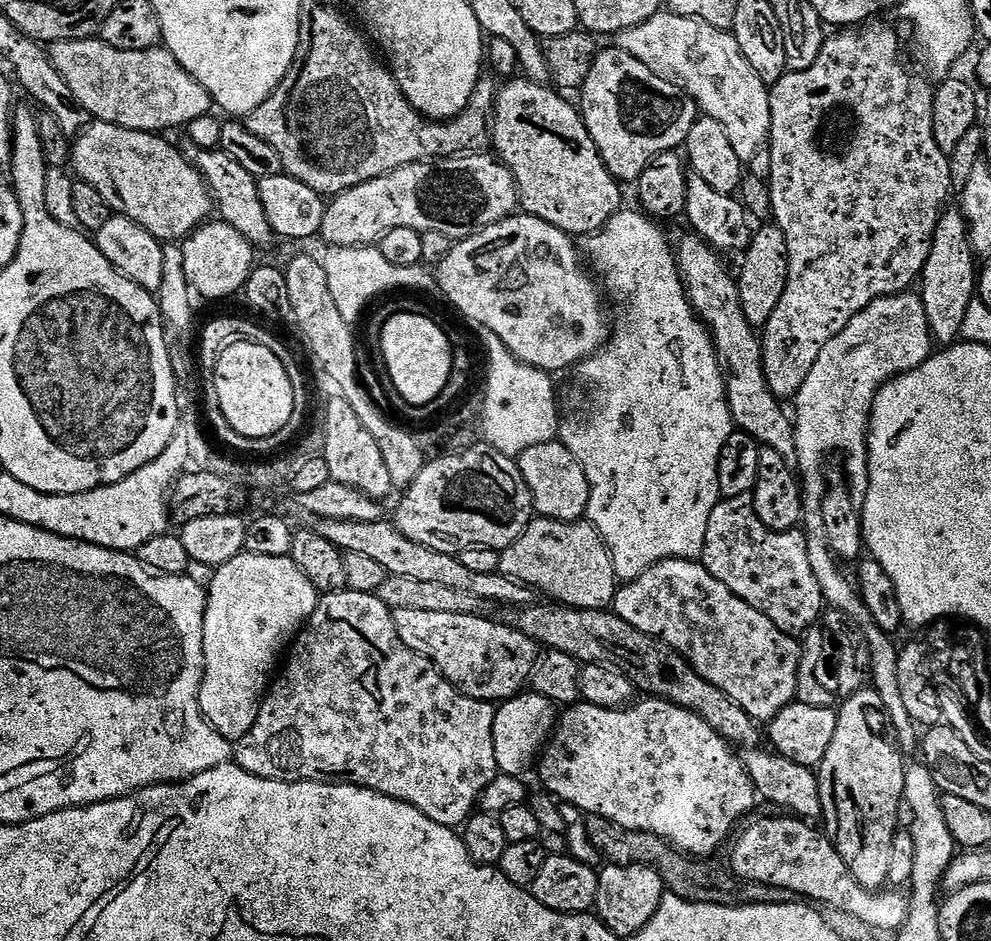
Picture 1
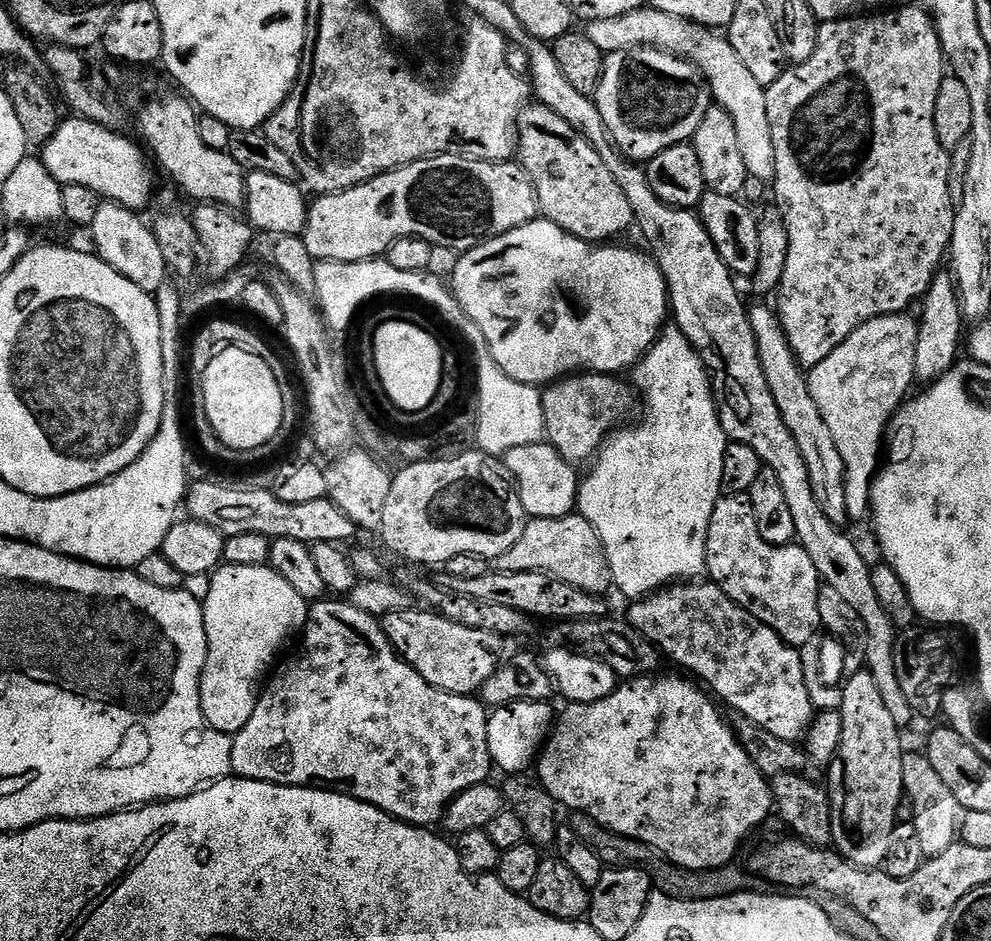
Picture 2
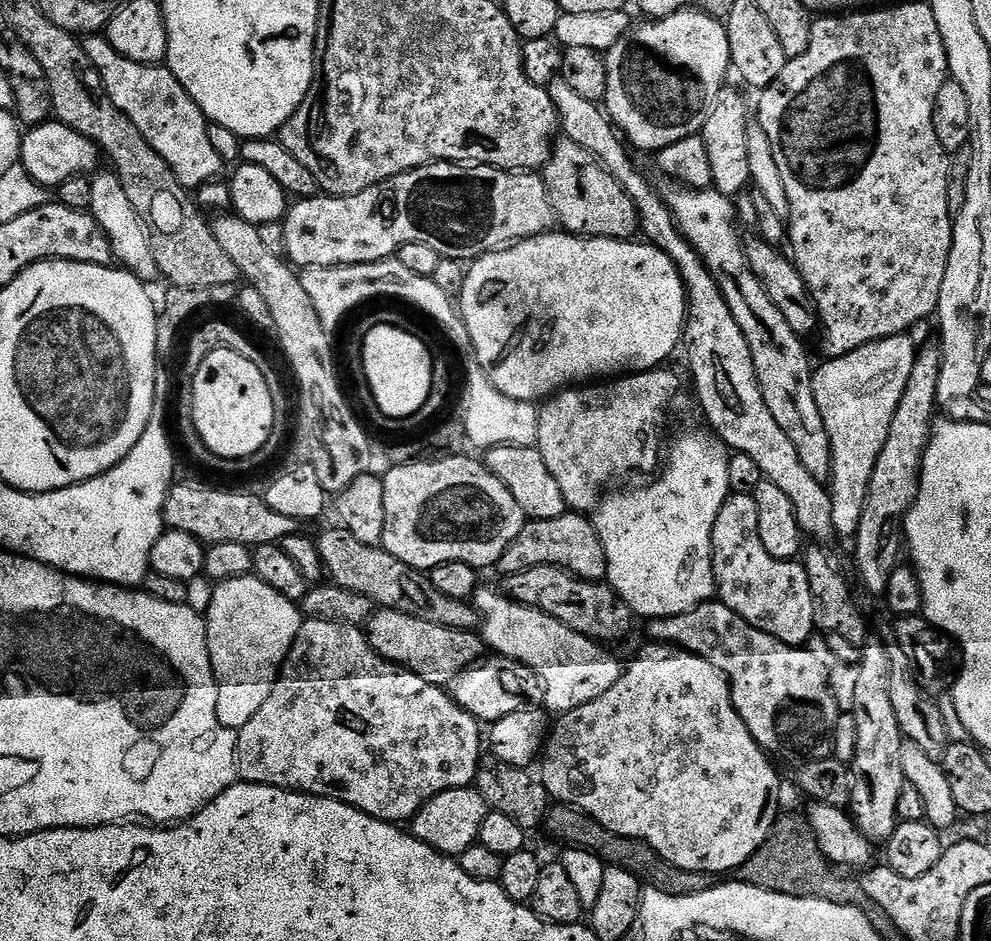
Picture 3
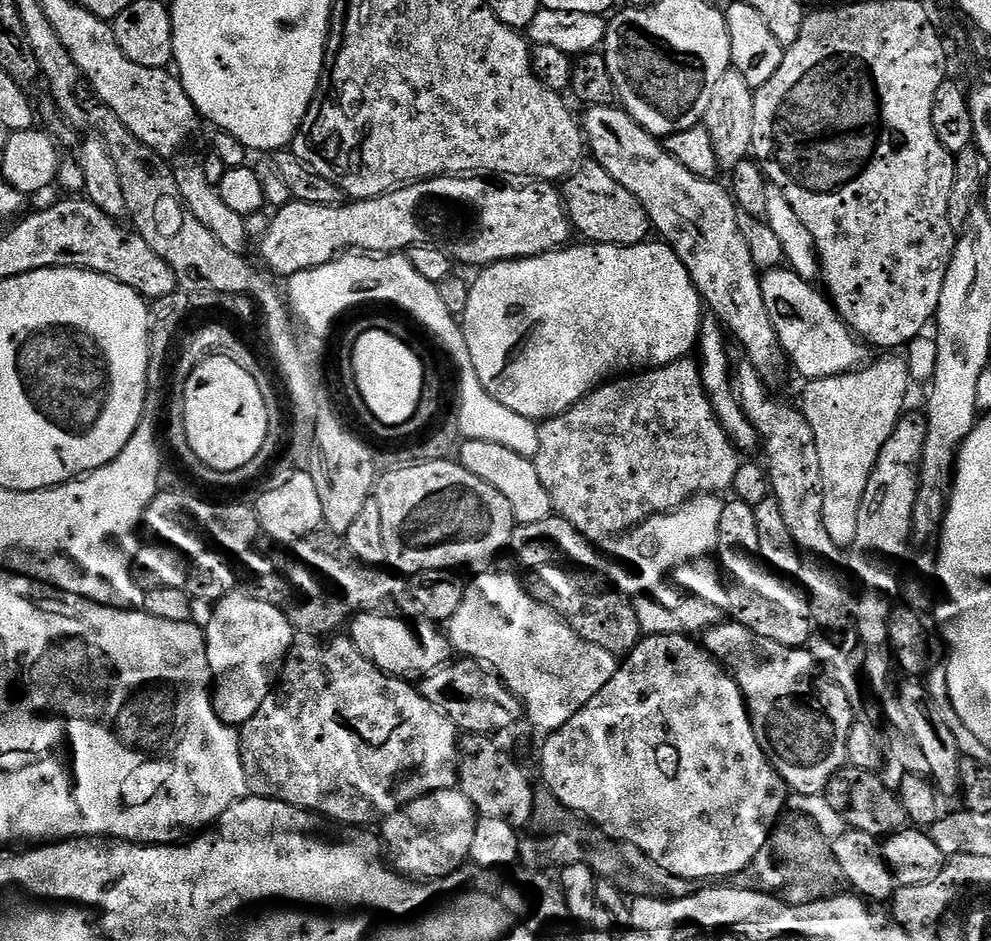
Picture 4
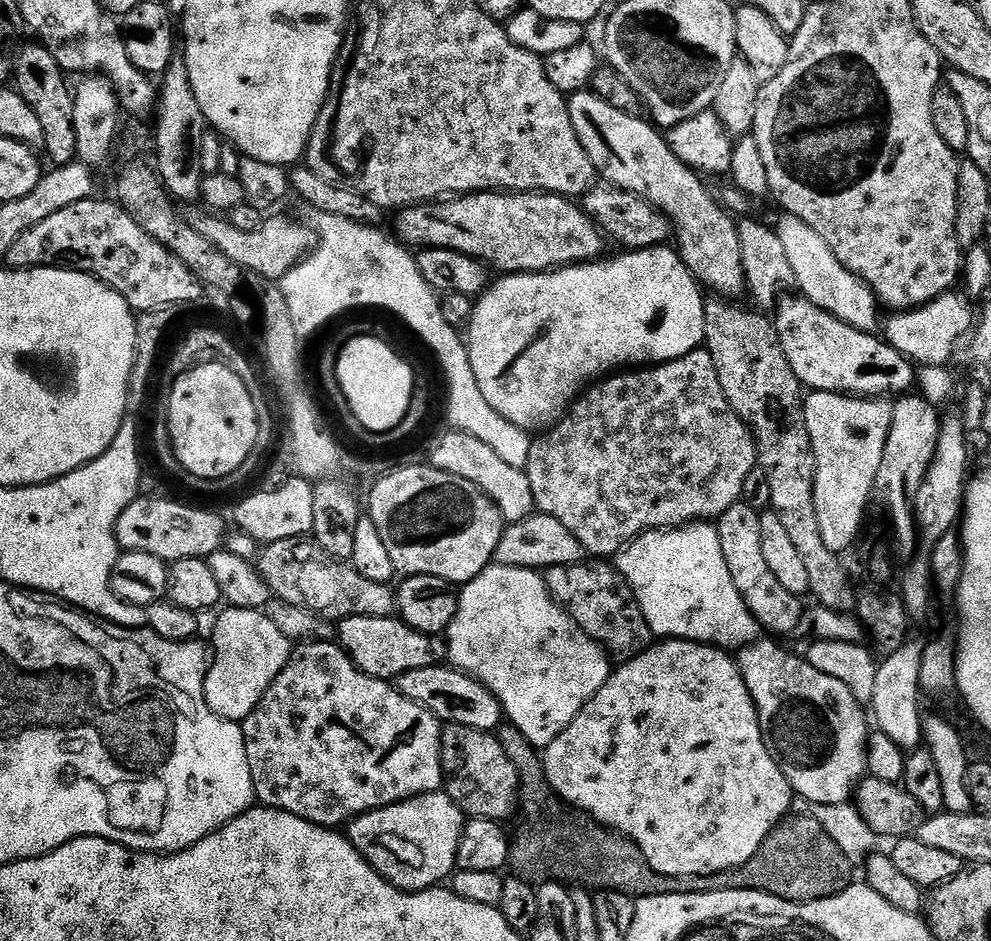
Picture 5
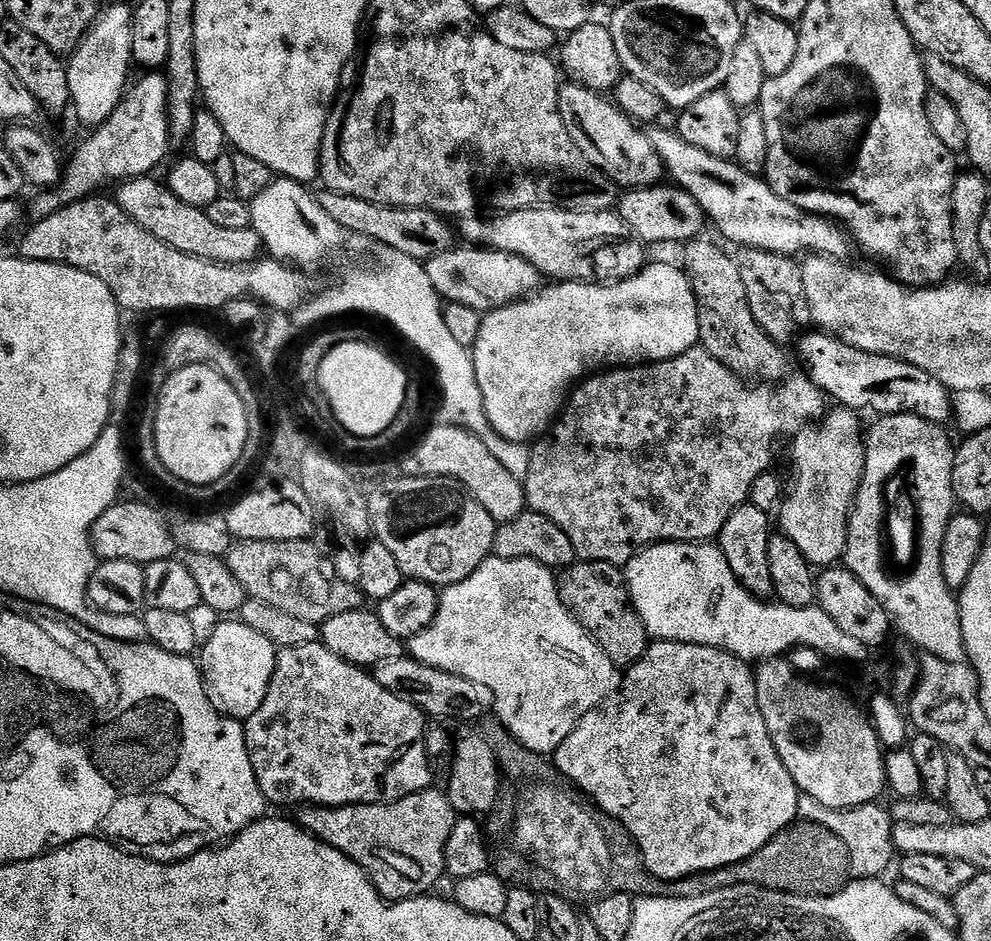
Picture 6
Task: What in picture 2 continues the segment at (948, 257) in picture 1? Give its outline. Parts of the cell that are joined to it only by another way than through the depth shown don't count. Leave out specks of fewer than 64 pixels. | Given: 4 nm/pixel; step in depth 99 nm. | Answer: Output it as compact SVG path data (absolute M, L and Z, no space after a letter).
M951 271L937 272L924 296L922 307L924 309L918 315L918 350L914 350L914 370L916 380L927 386L933 380L941 380L946 373L957 367L956 355L962 352L966 321L964 313L960 311L960 293L956 290L956 281Z

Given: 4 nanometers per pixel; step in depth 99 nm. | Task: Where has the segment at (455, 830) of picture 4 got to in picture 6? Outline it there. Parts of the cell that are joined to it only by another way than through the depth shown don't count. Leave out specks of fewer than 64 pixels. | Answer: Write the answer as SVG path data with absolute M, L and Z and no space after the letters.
M435 787L425 792L410 794L393 804L347 804L344 808L325 808L323 806L304 806L299 809L298 823L312 836L317 836L322 843L334 846L342 854L351 858L362 871L368 873L368 879L376 891L389 902L412 900L416 896L431 893L445 875L446 838L454 830L458 814L450 806L444 793Z

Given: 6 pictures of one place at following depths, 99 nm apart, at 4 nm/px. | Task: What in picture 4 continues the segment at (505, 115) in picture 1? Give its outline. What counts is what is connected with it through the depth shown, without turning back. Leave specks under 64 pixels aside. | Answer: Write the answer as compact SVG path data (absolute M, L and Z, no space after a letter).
M595 162L581 163L580 167L567 177L562 184L564 209L572 221L572 227L581 232L585 241L610 246L634 246L649 239L648 232L653 231L652 220L646 214L642 202L626 190L610 173Z

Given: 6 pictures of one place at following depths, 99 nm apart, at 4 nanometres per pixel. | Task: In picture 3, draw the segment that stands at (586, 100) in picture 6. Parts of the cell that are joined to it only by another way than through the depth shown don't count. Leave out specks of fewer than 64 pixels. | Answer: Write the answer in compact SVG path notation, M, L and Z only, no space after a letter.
M672 186L669 189L669 192L663 193L664 203L672 211L681 234L691 242L694 251L710 270L714 282L718 284L718 290L722 292L722 298L726 300L726 306L730 308L730 314L734 314L734 322L738 322L738 330L742 330L742 335L746 338L746 346L750 346L750 358L754 358L754 374L758 378L758 386L762 390L766 410L774 414L774 422L782 426L782 434L786 434L790 442L794 442L794 450L798 450L798 458L804 469L814 479L827 481L832 474L832 447L830 434L826 434L826 422L822 418L822 410L818 410L818 402L814 398L812 389L814 364L808 361L808 352L804 349L805 341L797 332L790 330L790 324L783 317L782 310L778 310L778 306L770 302L770 294L766 294L762 282L746 262L742 238L736 234L736 228L732 225L732 219L736 216L736 208L732 204L735 203L715 190L694 192L691 188L679 186Z

